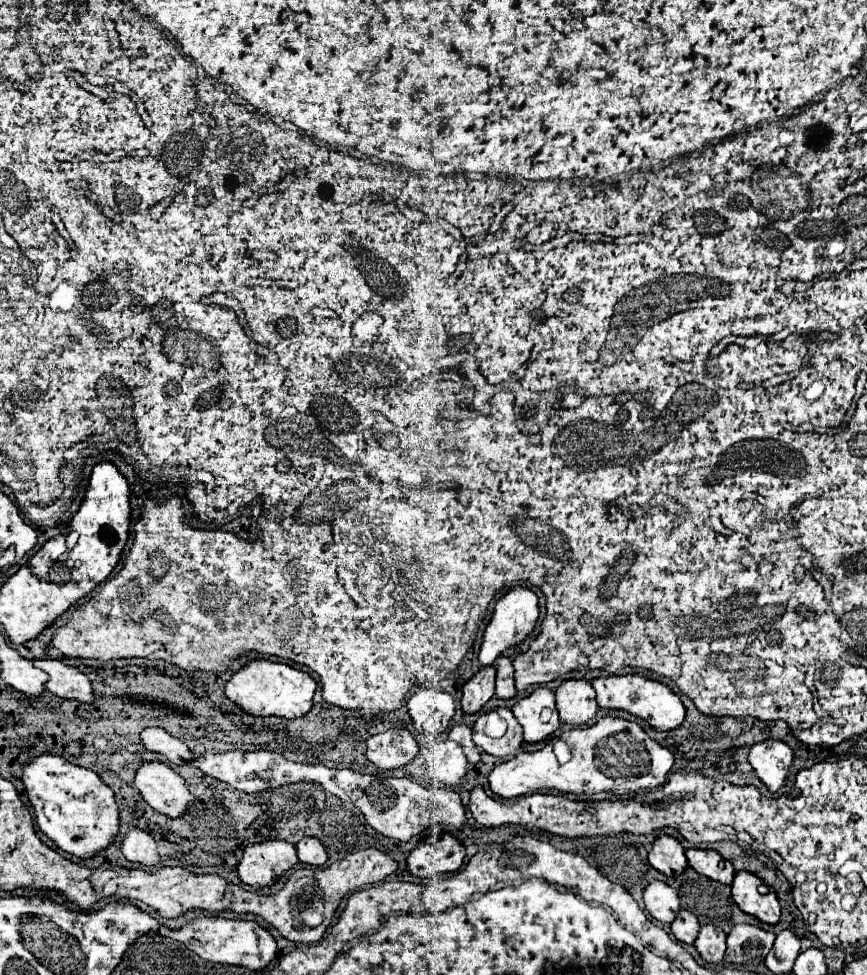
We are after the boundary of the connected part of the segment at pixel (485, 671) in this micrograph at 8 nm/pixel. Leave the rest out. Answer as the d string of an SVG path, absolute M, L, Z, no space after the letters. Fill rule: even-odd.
M483 667L475 677L471 677L463 685L463 699L461 699L463 711L469 715L479 713L485 707L485 703L493 697L493 693L495 693L495 669Z

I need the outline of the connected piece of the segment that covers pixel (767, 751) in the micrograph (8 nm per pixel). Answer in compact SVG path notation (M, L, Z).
M763 741L751 747L749 763L755 775L767 785L771 793L777 793L787 777L793 761L793 751L783 741Z

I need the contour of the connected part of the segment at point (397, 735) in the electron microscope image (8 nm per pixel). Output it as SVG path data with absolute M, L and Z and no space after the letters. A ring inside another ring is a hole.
M389 729L385 733L367 739L367 759L381 771L393 771L405 767L419 747L407 729Z

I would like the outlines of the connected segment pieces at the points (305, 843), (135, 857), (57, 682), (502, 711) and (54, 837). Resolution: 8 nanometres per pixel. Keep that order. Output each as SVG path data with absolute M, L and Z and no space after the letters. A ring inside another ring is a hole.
M303 837L297 843L297 853L299 853L299 861L305 865L313 865L313 867L321 867L327 861L327 851L323 849L323 845L319 843L319 839L311 839L311 837Z
M137 827L129 829L129 833L123 839L121 851L123 851L125 859L129 859L133 863L139 863L139 865L145 865L145 867L157 865L161 861L153 837L149 833L137 829Z
M37 659L37 661L33 661L33 665L49 675L47 691L55 693L61 699L73 699L79 703L93 703L95 695L93 695L91 681L77 667L65 665L59 659L55 659L55 661Z
M499 707L478 717L473 726L473 741L485 753L507 759L521 747L523 729L511 709Z
M41 755L37 759L33 759L29 765L23 765L23 783L25 783L25 791L27 797L35 809L35 819L39 829L65 853L71 853L79 859L91 859L97 853L105 851L107 847L113 845L115 835L119 833L119 807L115 803L115 795L113 791L101 781L101 777L89 769L77 767L69 761L65 761L59 755Z

